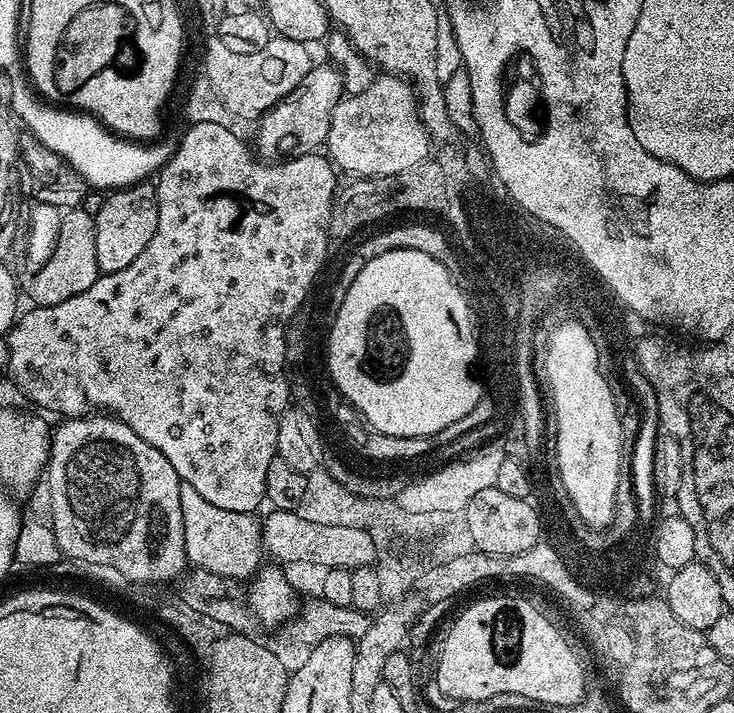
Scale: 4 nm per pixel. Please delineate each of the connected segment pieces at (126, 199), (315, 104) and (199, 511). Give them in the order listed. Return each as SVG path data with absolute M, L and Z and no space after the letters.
M152 182L129 184L127 188L109 191L102 202L102 210L96 215L94 246L98 253L98 266L101 273L126 270L158 230L158 198L156 185Z
M317 63L302 78L302 82L286 98L282 98L264 113L260 124L260 148L269 152L269 157L291 158L294 156L306 156L317 151L316 148L325 143L330 130L330 122L334 110L340 105L345 95L344 83L340 72L331 63Z
M181 483L182 530L184 531L184 549L188 555L188 564L192 568L210 570L210 574L222 574L237 582L247 581L254 576L258 567L256 551L262 548L262 524L251 512L222 510L222 506L213 506L206 502L194 486Z

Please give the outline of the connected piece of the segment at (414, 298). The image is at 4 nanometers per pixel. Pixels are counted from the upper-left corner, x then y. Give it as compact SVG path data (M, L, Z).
M396 249L367 261L361 272L355 278L342 304L332 320L330 331L326 337L326 369L335 388L343 399L355 409L366 421L369 429L381 432L383 435L394 436L430 436L440 432L450 422L458 422L458 418L470 414L474 406L482 398L480 380L466 371L466 358L472 357L470 337L473 332L472 323L468 323L467 314L470 312L468 297L463 289L452 279L451 273L439 264L429 254L420 253L414 249Z

